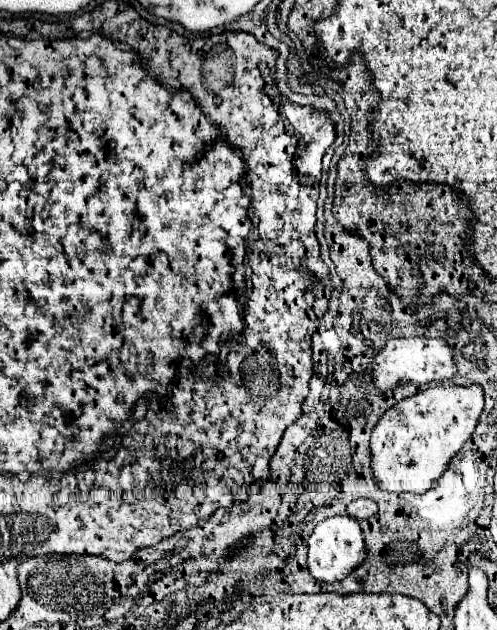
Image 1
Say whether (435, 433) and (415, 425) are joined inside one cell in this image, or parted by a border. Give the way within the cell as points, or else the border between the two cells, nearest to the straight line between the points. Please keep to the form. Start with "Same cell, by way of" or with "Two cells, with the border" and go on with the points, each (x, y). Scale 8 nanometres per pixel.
Same cell, by way of (427, 424)

